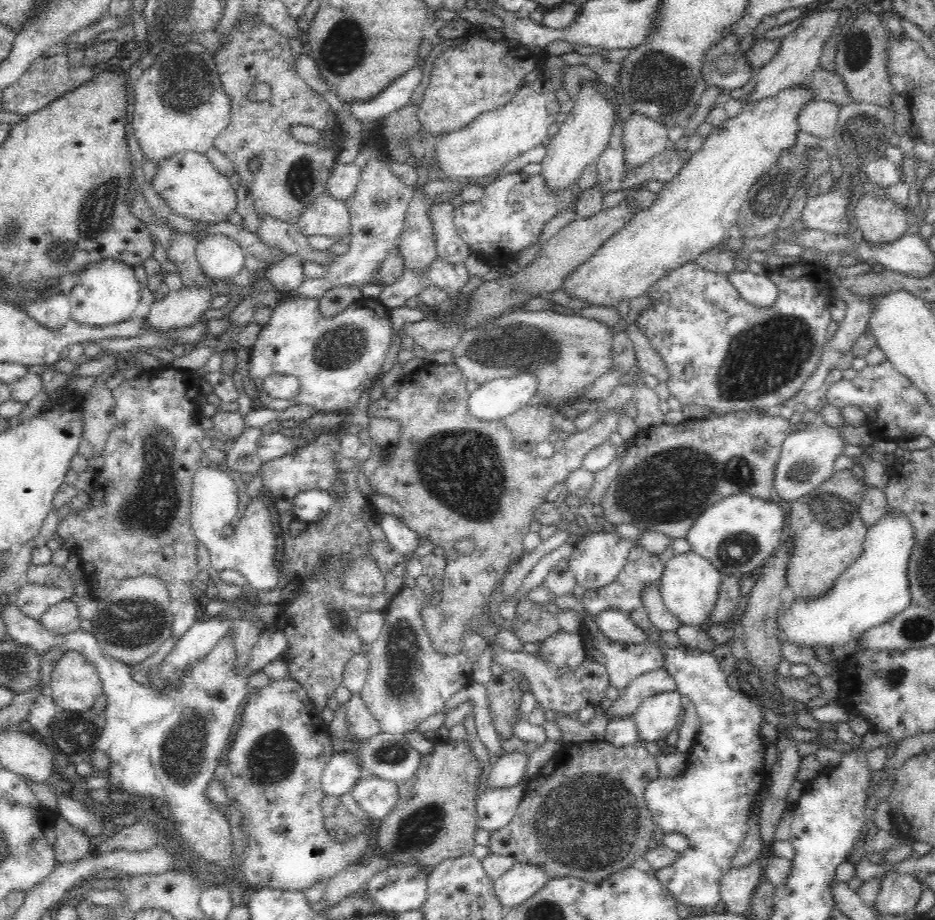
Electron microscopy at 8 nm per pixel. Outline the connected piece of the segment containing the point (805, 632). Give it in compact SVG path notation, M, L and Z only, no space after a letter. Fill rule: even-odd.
M888 513L880 519L876 521L876 524L869 526L867 528L865 540L862 546L862 552L860 556L852 562L852 565L840 574L839 578L836 578L835 584L825 592L823 596L817 597L816 599L808 599L808 598L795 598L788 609L784 614L779 614L776 625L779 627L779 640L781 640L781 644L794 644L799 648L820 648L820 646L824 646L828 648L829 651L832 651L833 647L844 647L848 645L854 639L860 638L864 633L866 633L870 628L874 628L873 626L878 626L878 624L882 624L884 622L888 622L888 620L892 620L896 614L903 612L909 605L911 605L911 595L909 588L909 581L907 576L907 567L908 567L908 558L910 558L910 552L912 552L912 544L914 544L914 531L912 531L912 525L910 525L910 521L908 518L904 517L904 515L900 515L900 513Z

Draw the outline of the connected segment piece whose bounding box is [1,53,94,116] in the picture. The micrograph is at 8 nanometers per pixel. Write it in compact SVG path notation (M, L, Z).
M66 53L54 56L42 55L34 60L16 82L1 90L2 110L21 116L33 114L51 104L56 98L66 94L66 92L81 86L88 80L92 80L92 76L94 76L92 67L86 66L83 61L79 64L70 62Z

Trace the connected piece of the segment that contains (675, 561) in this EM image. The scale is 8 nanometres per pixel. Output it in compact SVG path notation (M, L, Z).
M688 551L682 554L674 552L674 555L664 563L664 571L658 586L666 609L678 618L680 624L704 627L714 609L721 582L719 571L708 559Z

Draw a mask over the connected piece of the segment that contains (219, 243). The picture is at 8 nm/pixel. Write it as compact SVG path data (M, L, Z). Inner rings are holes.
M208 236L195 250L202 273L214 282L229 282L245 267L246 254L228 236Z

